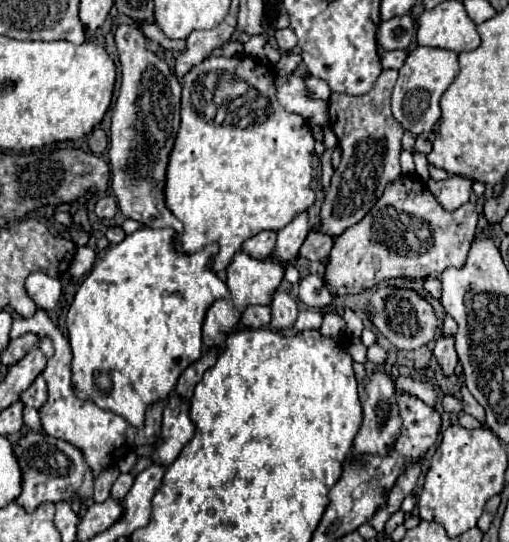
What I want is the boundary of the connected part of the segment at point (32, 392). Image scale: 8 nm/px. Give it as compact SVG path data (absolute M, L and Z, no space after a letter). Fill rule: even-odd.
M37 376L35 382L21 394L21 402L35 410L39 410L47 402L47 386L45 386L43 376Z

